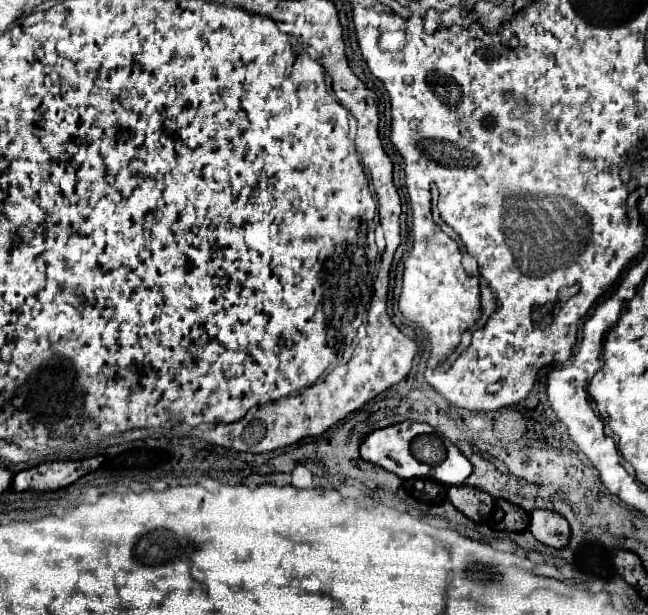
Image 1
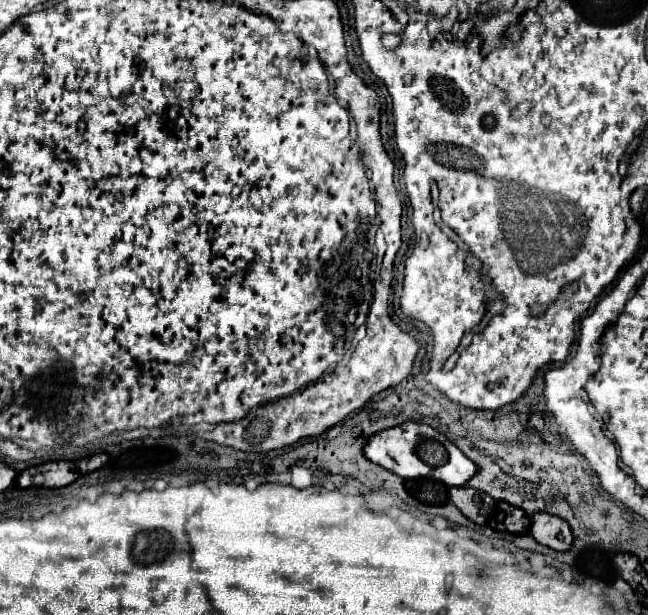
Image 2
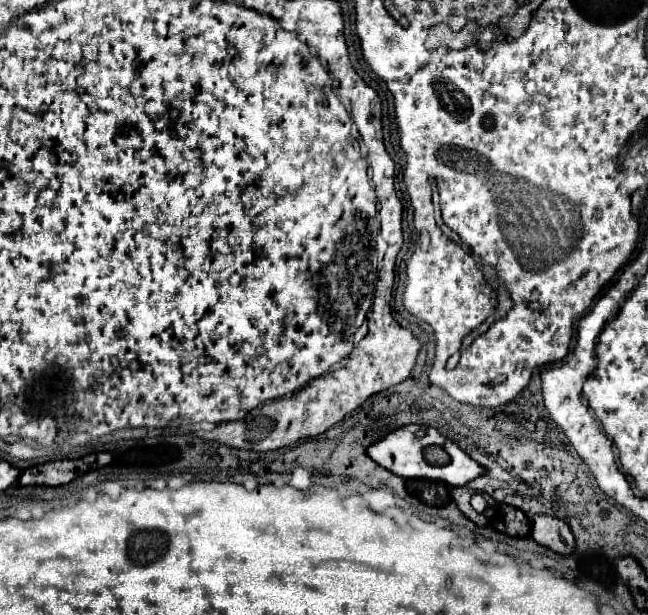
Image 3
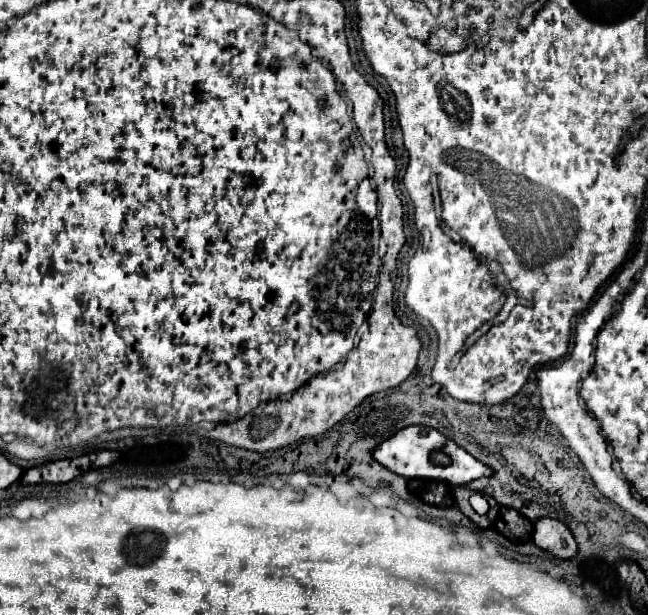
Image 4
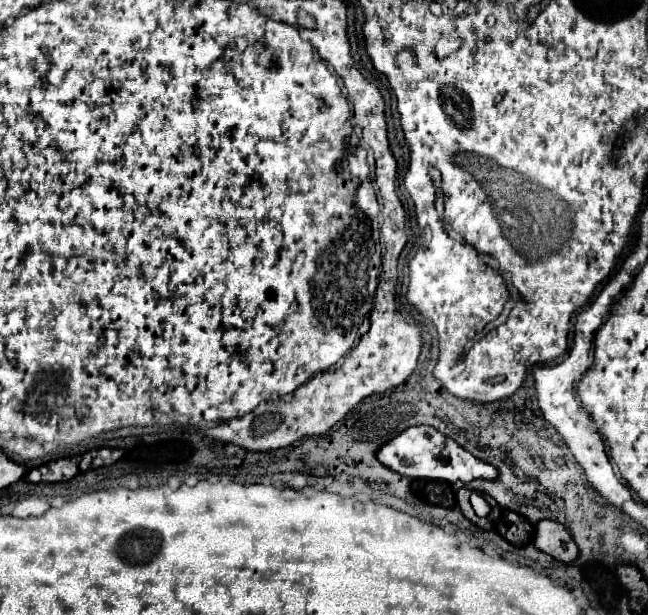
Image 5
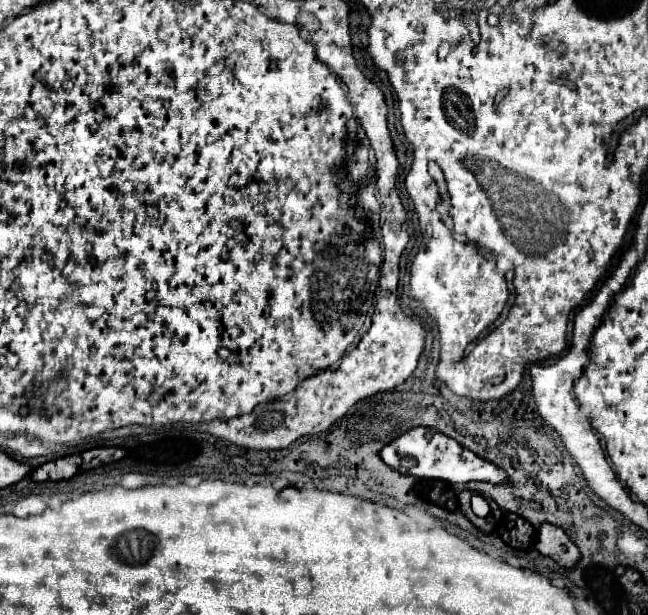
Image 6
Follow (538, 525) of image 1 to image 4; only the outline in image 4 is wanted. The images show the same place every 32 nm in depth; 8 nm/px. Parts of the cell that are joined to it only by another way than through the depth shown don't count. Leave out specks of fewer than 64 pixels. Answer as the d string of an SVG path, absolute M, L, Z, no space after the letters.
M540 518L534 524L534 544L560 560L570 560L576 556L578 548L572 532L560 522L552 518Z

